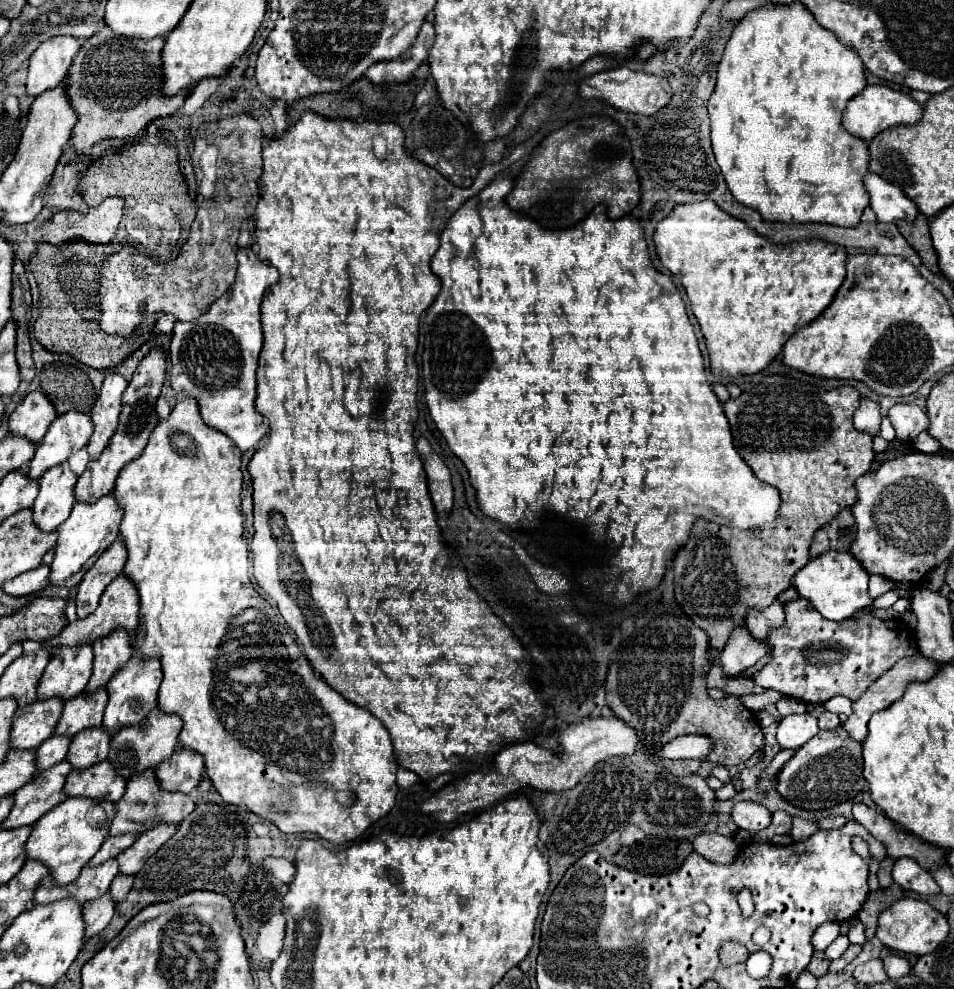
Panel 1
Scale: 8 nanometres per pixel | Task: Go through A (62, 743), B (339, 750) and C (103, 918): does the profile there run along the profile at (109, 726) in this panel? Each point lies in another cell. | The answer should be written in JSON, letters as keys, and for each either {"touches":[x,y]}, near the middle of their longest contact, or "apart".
{"A":"apart","B":{"touches":[160,667]},"C":"apart"}

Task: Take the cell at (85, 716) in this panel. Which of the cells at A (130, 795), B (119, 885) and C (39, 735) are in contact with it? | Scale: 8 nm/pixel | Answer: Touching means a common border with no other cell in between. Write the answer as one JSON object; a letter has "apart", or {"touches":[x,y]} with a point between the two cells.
{"A":"apart","B":"apart","C":{"touches":[58,718]}}

